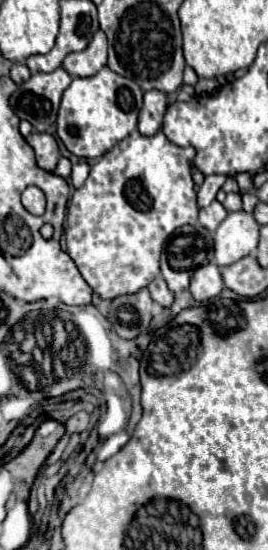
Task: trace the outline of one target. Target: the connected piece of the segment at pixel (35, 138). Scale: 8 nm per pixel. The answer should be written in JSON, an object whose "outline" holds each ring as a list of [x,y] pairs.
{"outline":[[[33,132],[27,136],[27,142],[31,144],[31,148],[35,150],[37,156],[37,166],[47,170],[47,172],[55,172],[55,166],[59,162],[59,148],[57,142],[51,134],[43,134],[43,132]]]}

